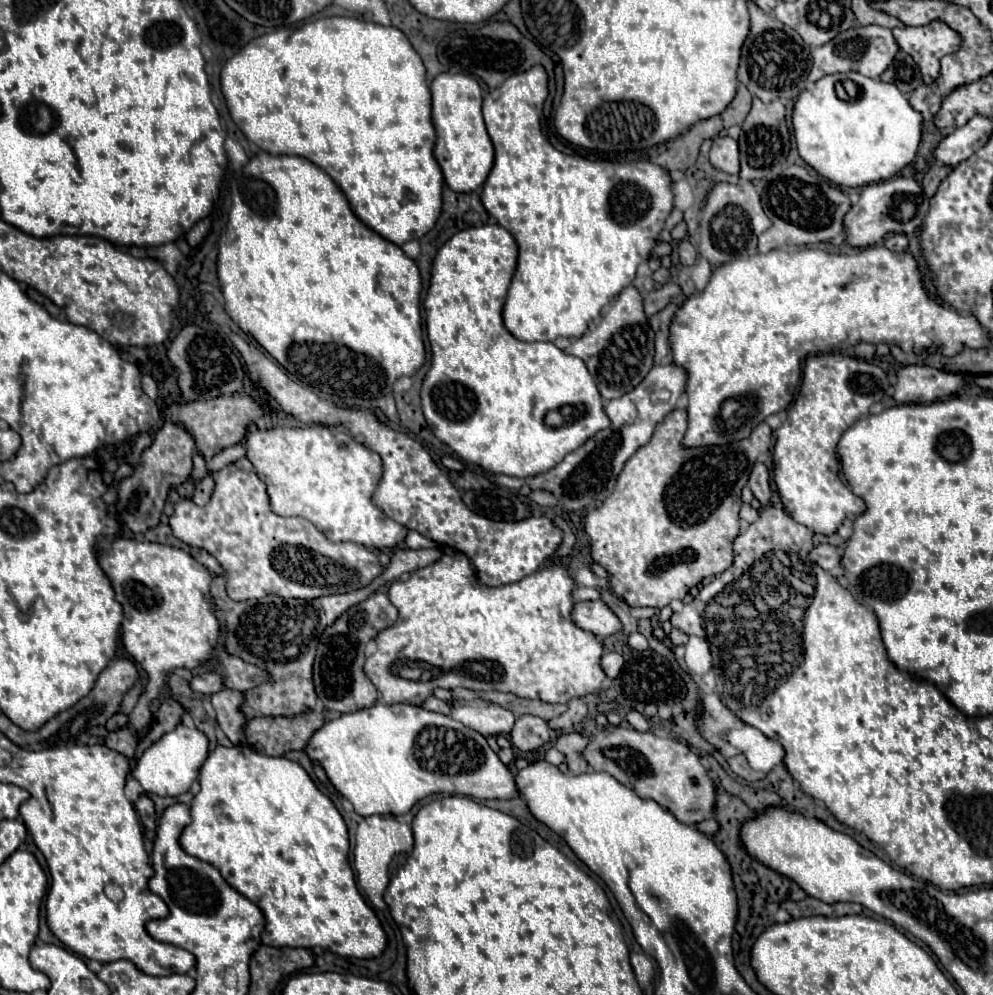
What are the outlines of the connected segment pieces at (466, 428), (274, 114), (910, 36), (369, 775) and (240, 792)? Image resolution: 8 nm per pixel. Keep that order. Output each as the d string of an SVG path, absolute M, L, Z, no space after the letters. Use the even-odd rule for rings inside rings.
M499 224L495 226L479 226L479 228L467 228L457 232L451 240L447 240L437 256L433 258L433 266L431 266L431 286L427 290L427 298L423 302L425 308L425 324L427 324L427 336L429 336L429 344L431 344L431 368L423 378L423 386L421 386L421 408L423 408L423 416L429 424L429 428L433 430L433 434L445 442L453 452L457 452L465 462L477 464L483 470L491 472L491 474L505 474L505 476L515 476L515 478L527 478L533 474L541 474L551 470L555 464L559 464L569 452L573 452L575 448L579 448L585 440L589 440L595 432L603 430L609 426L609 418L603 412L601 406L601 396L599 390L591 378L591 374L587 372L585 364L581 358L577 356L569 356L565 352L561 352L557 346L553 346L551 342L521 342L517 340L513 334L509 334L503 326L501 320L501 310L503 310L503 302L505 302L505 294L507 294L507 286L511 282L511 276L515 272L515 264L517 264L517 244L513 240L513 236L501 228ZM549 410L561 410L561 414L565 416L565 424L561 428L551 428L545 424L545 414Z
M335 16L335 18L319 18L313 22L305 22L303 26L289 30L276 29L272 32L251 40L245 48L241 48L233 58L229 58L221 70L221 90L229 108L229 114L235 124L239 124L241 132L255 142L261 150L269 154L297 154L307 158L315 166L319 166L325 174L333 178L337 188L345 194L353 214L379 236L387 238L389 242L401 246L409 240L423 238L439 218L441 212L441 190L443 190L443 174L439 164L433 158L433 144L435 144L435 130L431 124L431 94L425 80L425 66L419 54L413 50L407 36L393 28L381 26L375 22L365 22L359 18Z
M933 20L917 28L895 28L893 34L899 48L913 56L925 84L931 84L939 78L941 58L957 52L961 46L961 34L949 28L943 20Z
M375 704L361 708L357 712L341 714L333 720L327 720L305 746L309 760L317 760L339 794L343 794L361 816L373 814L405 814L421 798L431 794L461 794L473 798L513 798L517 796L517 786L511 770L497 758L497 754L487 746L485 738L461 722L455 722L451 716L425 710L411 704Z
M217 746L209 758L203 762L201 766L201 774L199 774L199 782L201 782L201 790L199 794L193 798L191 804L191 824L185 826L185 830L181 832L179 844L181 848L203 860L209 862L211 866L215 866L221 876L245 898L249 898L253 904L257 904L265 916L265 930L261 934L261 942L267 946L293 946L293 948L315 948L315 946L323 946L339 956L353 956L353 958L375 958L385 950L385 932L375 916L375 912L371 910L371 906L365 904L363 896L357 890L355 884L355 876L353 870L349 866L349 838L347 838L347 826L341 818L341 814L337 812L335 804L317 790L317 786L311 782L309 774L297 764L287 760L285 756L263 756L263 754L249 748L249 746L233 746L233 748L225 748L225 746Z

